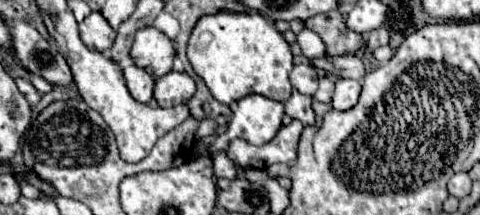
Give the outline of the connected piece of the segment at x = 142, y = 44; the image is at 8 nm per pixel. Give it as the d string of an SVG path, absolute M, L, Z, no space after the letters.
M143 27L135 33L131 59L137 67L145 69L153 79L163 77L173 67L175 49L171 39L155 27Z

